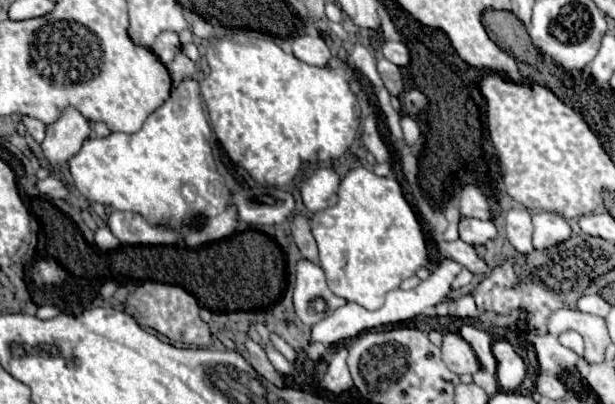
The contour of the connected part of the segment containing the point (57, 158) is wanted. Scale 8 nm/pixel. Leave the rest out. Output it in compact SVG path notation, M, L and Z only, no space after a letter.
M66 109L64 115L46 129L42 149L50 165L54 165L54 169L66 169L68 159L80 151L90 131L90 123L76 109Z

